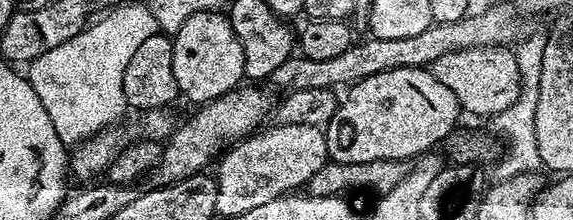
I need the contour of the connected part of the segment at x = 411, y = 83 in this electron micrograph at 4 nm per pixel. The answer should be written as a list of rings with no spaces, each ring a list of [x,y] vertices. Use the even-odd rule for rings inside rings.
[[[425,67],[379,71],[348,86],[346,93],[349,94],[340,98],[335,115],[324,126],[331,161],[371,163],[371,159],[417,159],[458,128],[459,106],[455,95]]]

